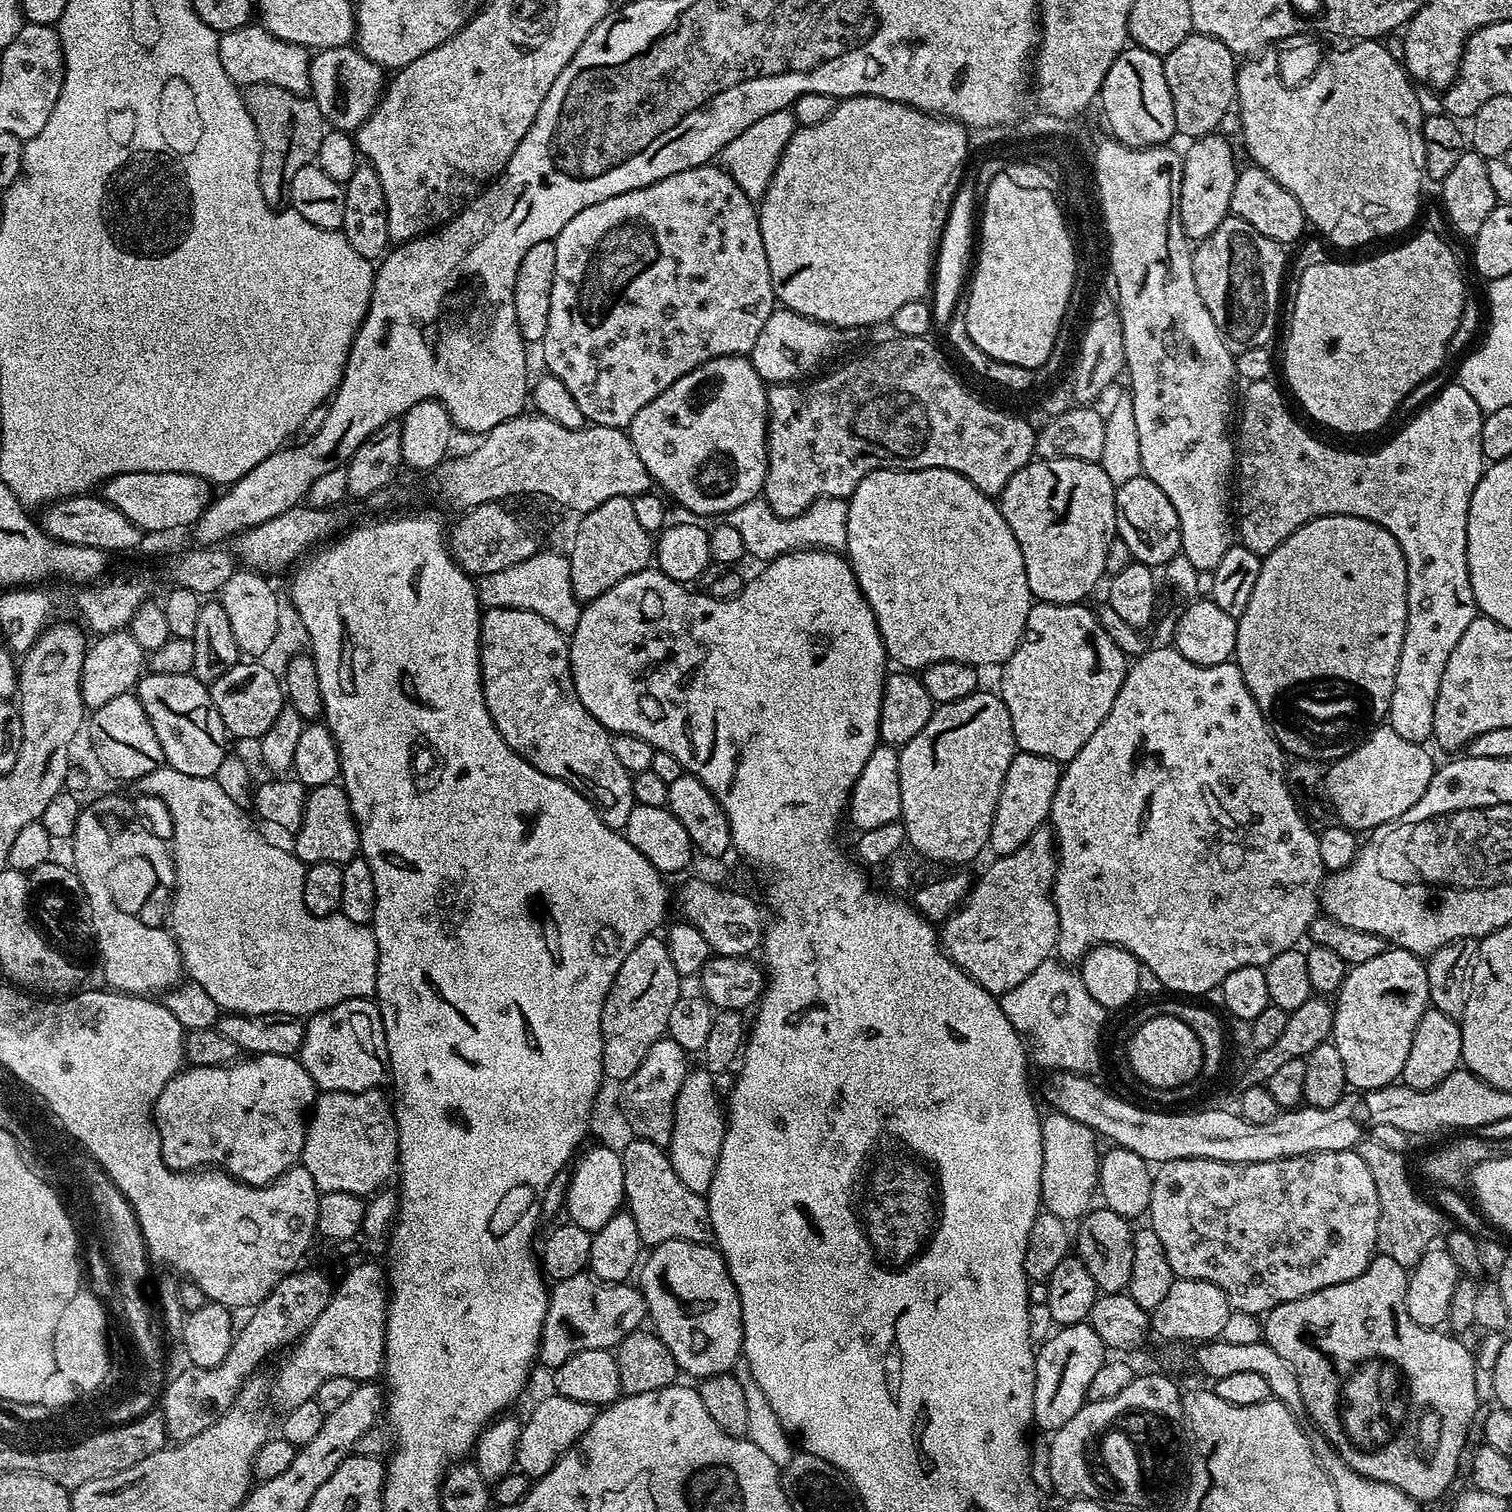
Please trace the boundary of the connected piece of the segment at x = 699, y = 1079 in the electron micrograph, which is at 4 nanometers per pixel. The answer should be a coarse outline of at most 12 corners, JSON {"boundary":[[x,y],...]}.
{"boundary":[[689,1069],[666,1148],[678,1178],[707,1195],[727,1128],[713,1073]]}

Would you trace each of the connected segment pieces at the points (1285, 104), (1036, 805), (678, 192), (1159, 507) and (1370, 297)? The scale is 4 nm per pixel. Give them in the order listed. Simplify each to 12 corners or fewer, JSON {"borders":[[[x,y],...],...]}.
{"borders":[[[1379,39],[1236,69],[1253,165],[1356,248],[1416,220],[1417,85]],[[1017,751],[988,848],[1014,854],[1049,819],[1061,765]],[[716,162],[556,235],[545,369],[627,429],[776,311]],[[1141,474],[1117,487],[1116,535],[1137,564],[1180,552],[1170,498]],[[1424,232],[1300,272],[1284,376],[1376,432],[1450,356],[1452,248]]]}

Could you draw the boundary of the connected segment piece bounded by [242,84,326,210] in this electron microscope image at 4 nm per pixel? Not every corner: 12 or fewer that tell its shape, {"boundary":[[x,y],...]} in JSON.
{"boundary":[[250,84],[244,105],[260,139],[262,198],[289,203],[313,163],[322,110],[282,86]]}

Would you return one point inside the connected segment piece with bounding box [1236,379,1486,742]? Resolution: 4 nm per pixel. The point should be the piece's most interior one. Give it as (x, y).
(1418, 487)

